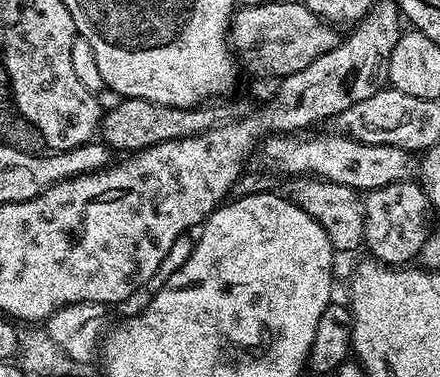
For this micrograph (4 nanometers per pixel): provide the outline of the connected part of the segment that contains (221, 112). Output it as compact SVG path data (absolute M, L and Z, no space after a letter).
M122 98L110 111L108 108L102 114L99 139L114 152L132 153L147 149L151 145L159 145L163 141L175 141L183 137L198 135L230 118L231 112L227 108L213 106L172 107L171 105L159 105L155 101L146 99Z

